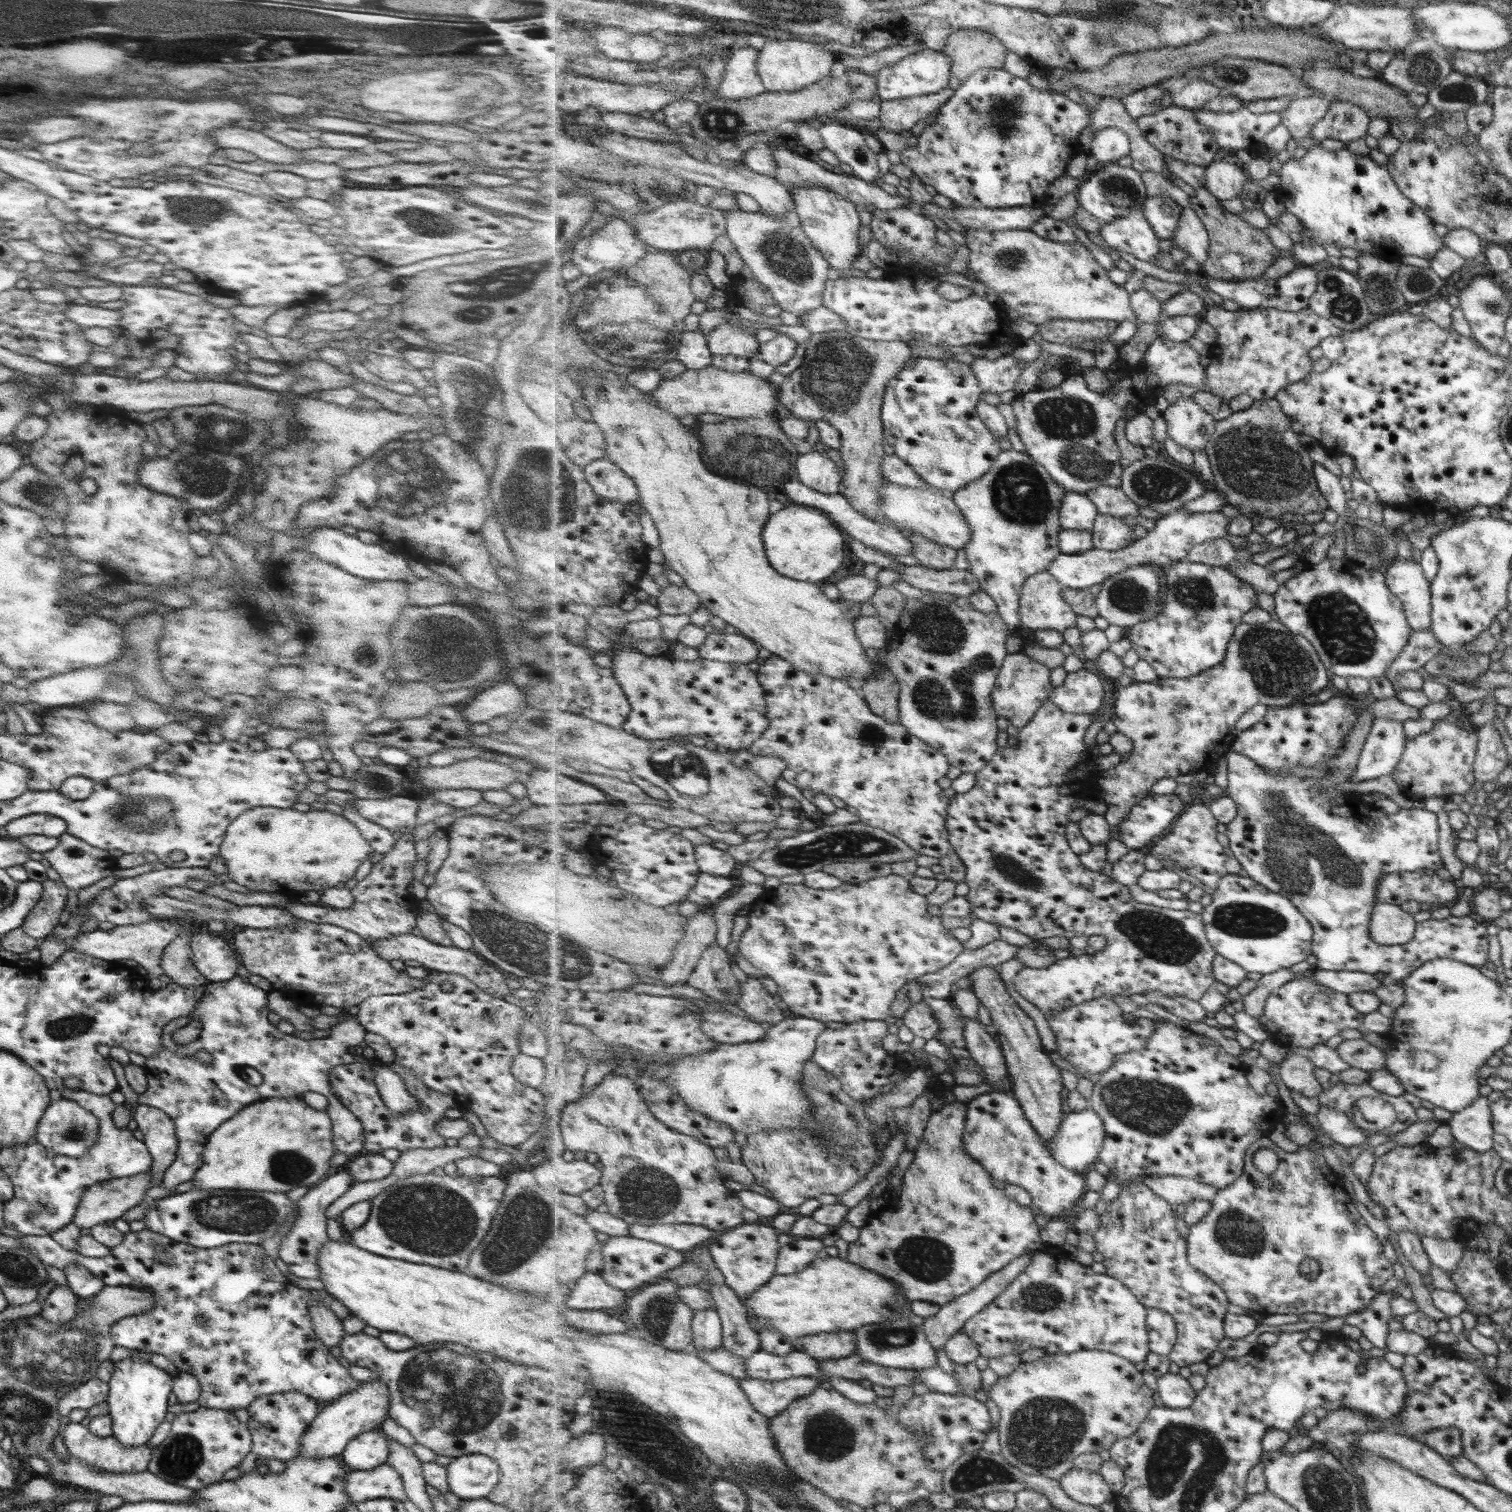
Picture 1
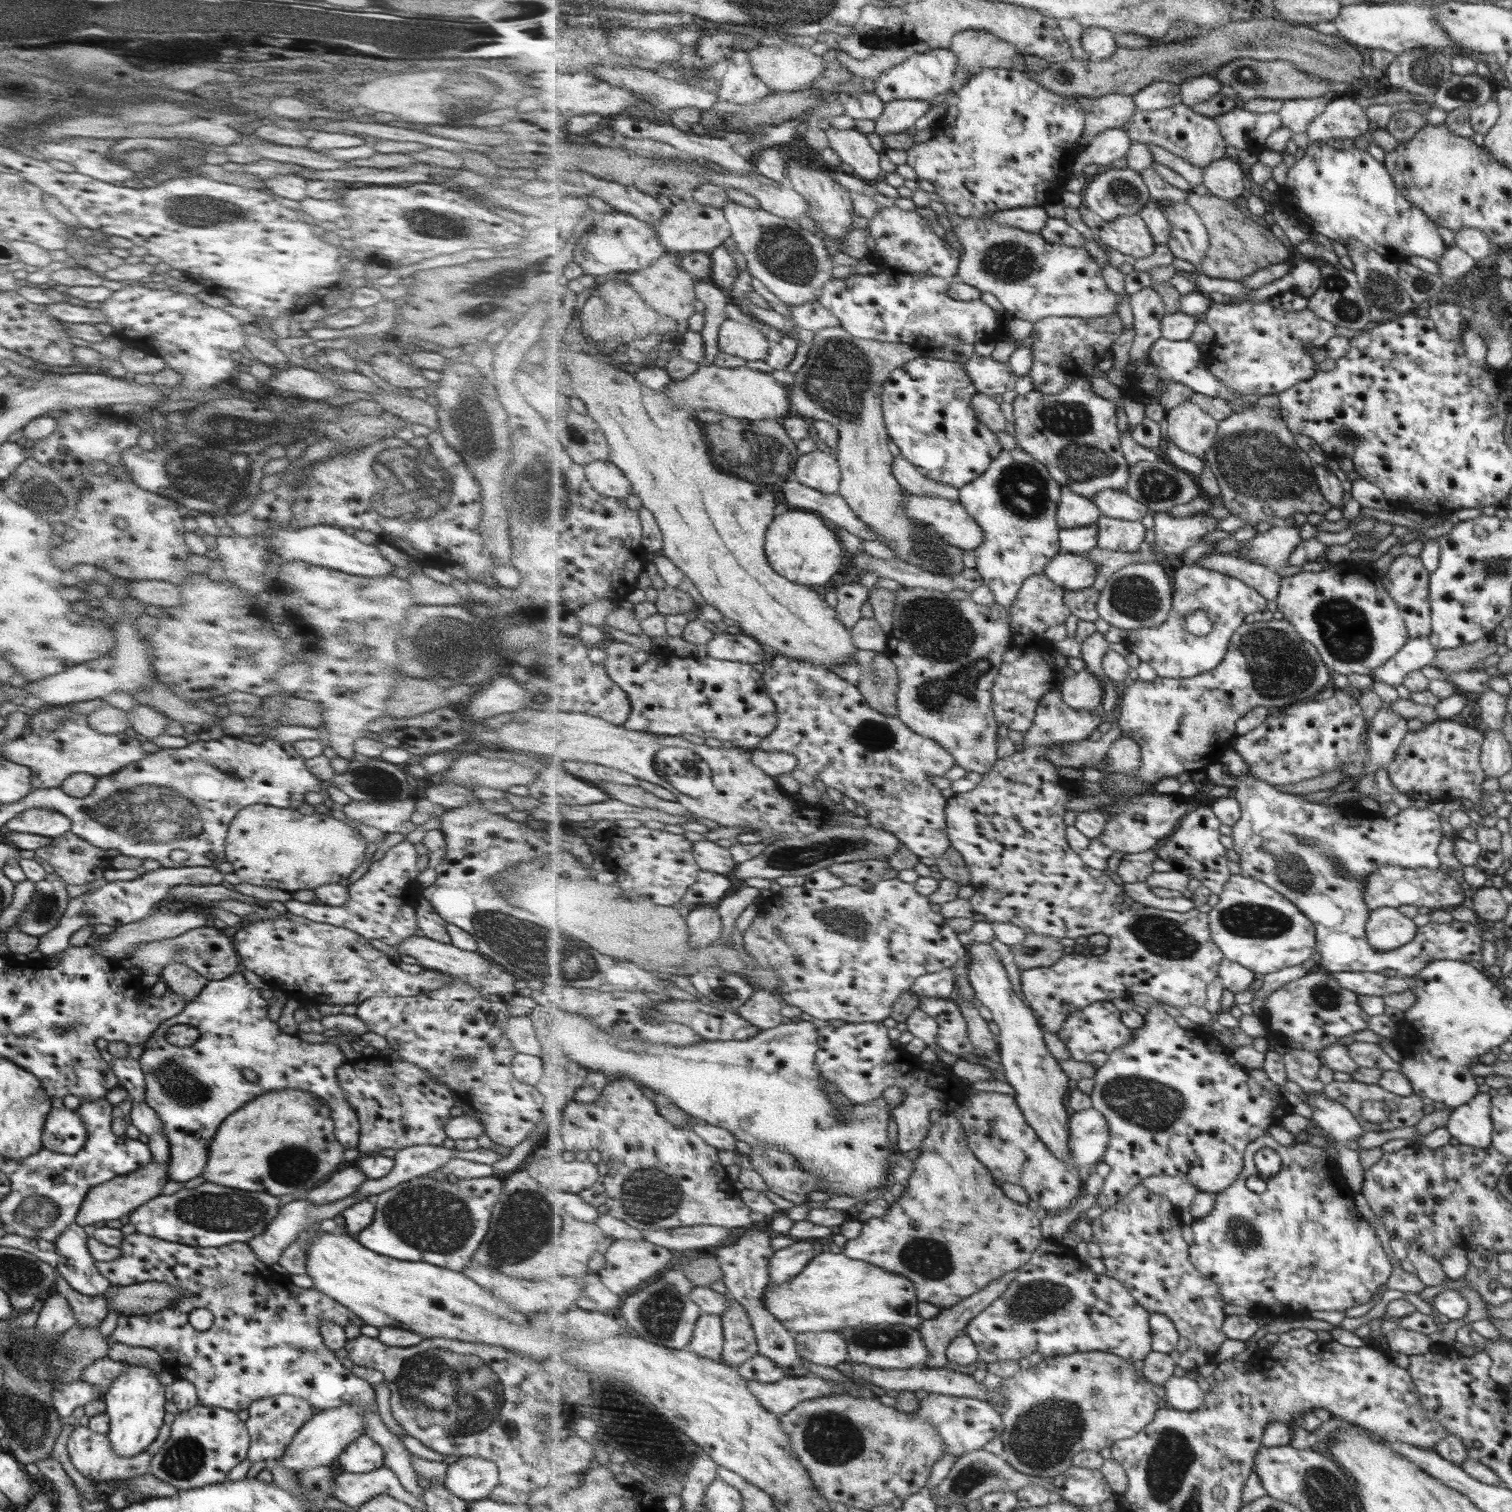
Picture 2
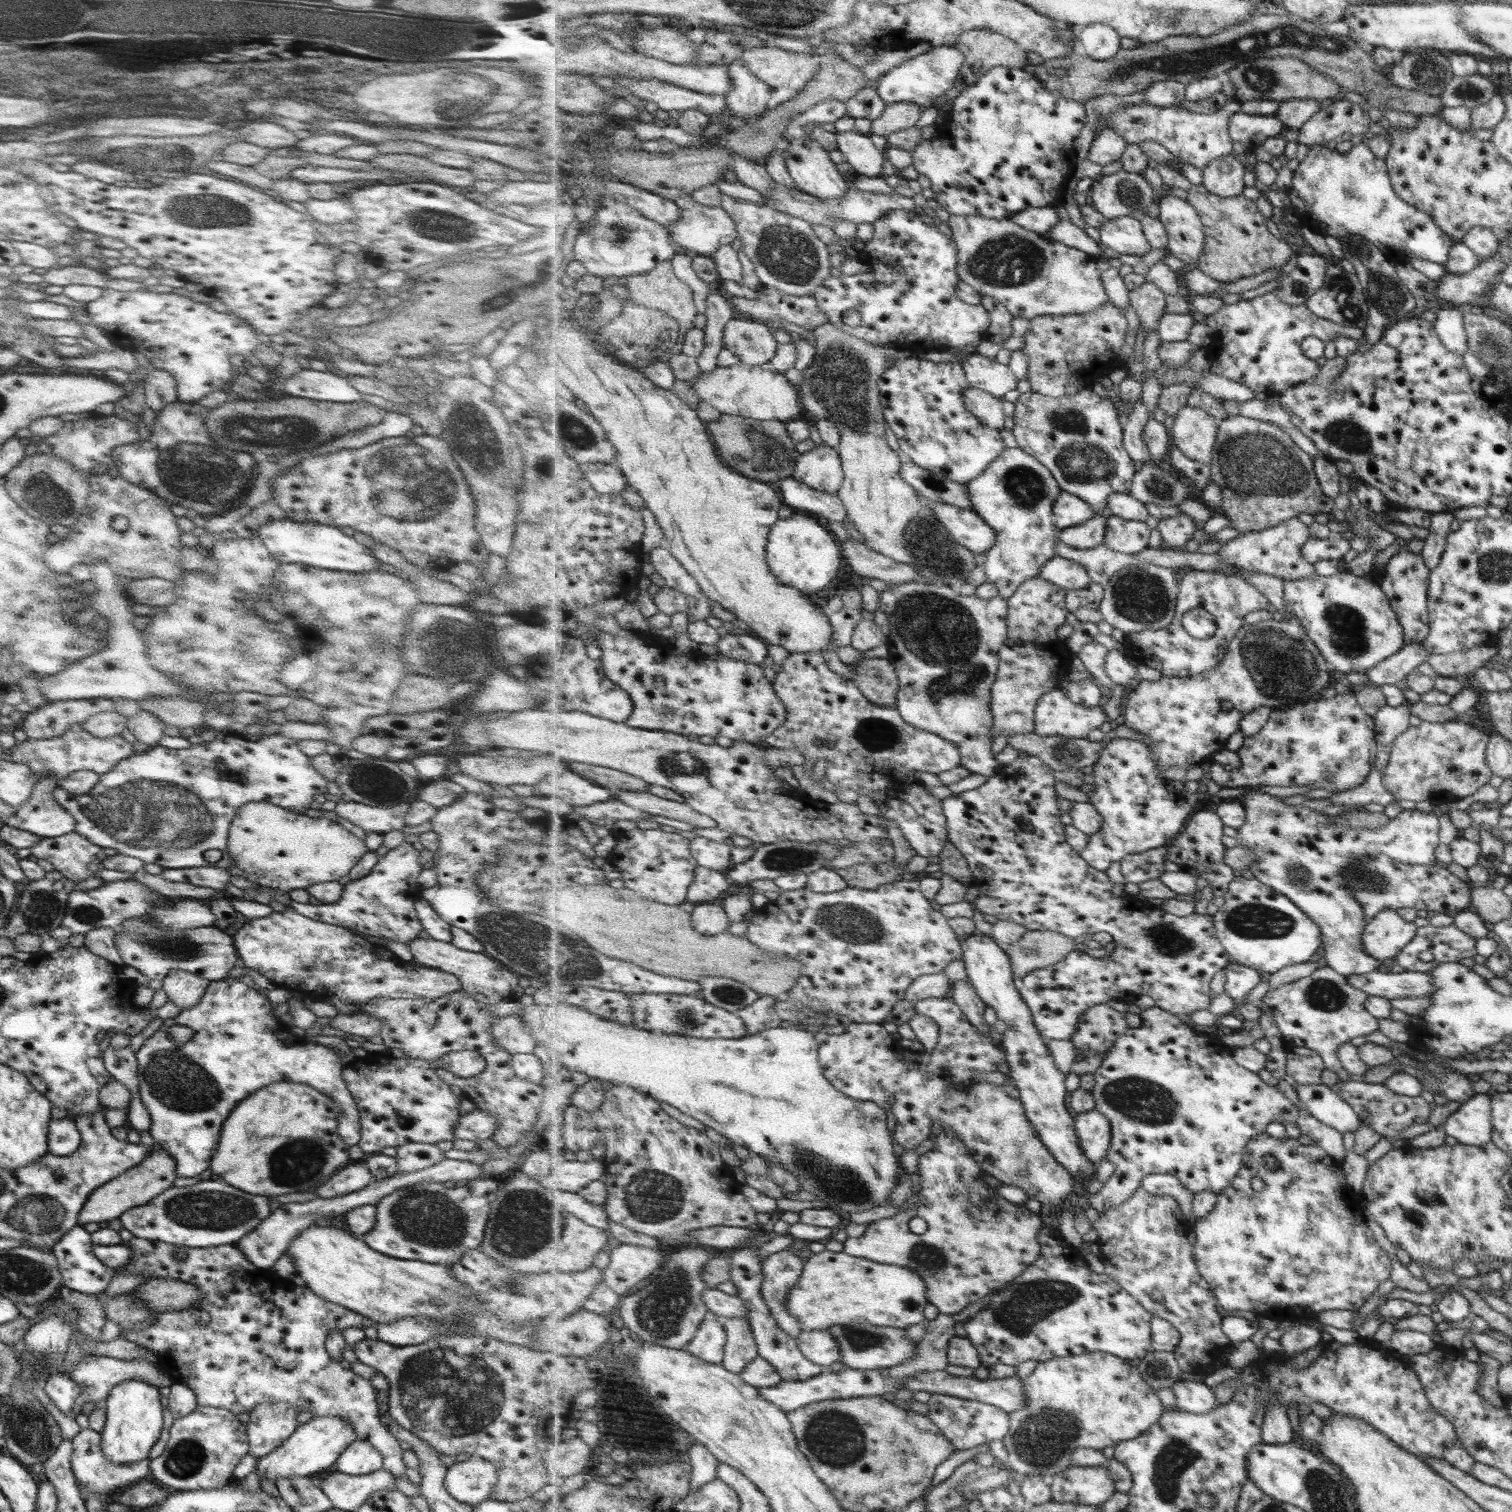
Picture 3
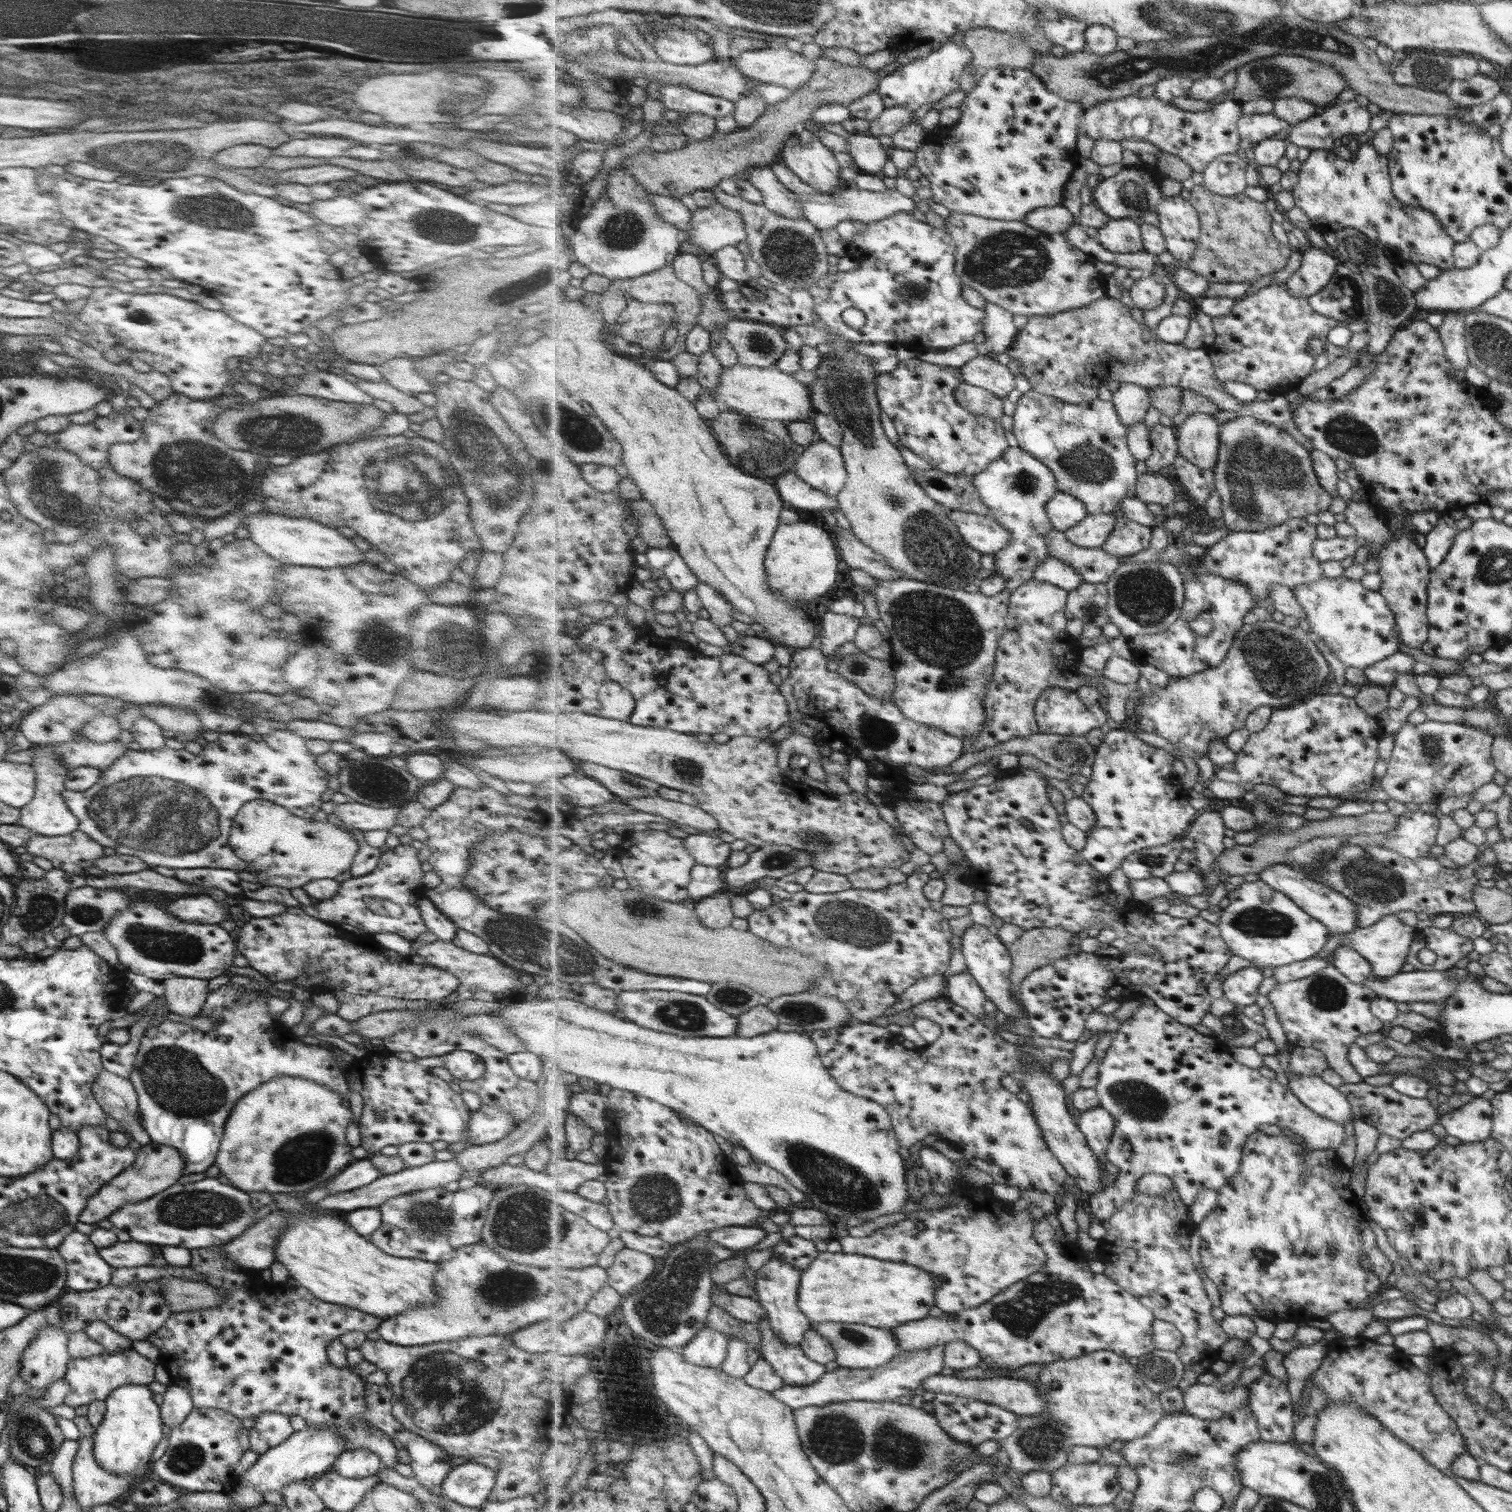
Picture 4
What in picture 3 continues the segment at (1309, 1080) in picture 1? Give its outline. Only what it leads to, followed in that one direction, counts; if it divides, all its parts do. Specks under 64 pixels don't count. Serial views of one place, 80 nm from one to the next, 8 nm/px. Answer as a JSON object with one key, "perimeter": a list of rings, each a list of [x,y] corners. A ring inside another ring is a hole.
{"perimeter":[[[1302,1046],[1286,1047],[1286,1073],[1296,1083],[1305,1086],[1323,1084],[1322,1073],[1326,1064],[1324,1058],[1316,1050]]]}

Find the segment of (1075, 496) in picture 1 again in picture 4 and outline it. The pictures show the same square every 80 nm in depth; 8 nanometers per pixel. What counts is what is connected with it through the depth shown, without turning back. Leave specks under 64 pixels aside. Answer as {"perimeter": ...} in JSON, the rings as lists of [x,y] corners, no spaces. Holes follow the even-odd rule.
{"perimeter":[[[1057,491],[1048,502],[1048,515],[1055,529],[1065,532],[1077,526],[1089,514],[1081,499],[1072,494]]]}

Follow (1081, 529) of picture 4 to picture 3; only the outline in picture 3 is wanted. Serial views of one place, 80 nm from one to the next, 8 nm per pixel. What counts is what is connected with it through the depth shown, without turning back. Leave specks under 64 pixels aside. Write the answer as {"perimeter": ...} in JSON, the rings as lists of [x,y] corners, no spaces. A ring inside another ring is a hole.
{"perimeter":[[[1097,515],[1091,521],[1060,530],[1059,538],[1073,548],[1095,548],[1104,544],[1106,530],[1107,516]]]}

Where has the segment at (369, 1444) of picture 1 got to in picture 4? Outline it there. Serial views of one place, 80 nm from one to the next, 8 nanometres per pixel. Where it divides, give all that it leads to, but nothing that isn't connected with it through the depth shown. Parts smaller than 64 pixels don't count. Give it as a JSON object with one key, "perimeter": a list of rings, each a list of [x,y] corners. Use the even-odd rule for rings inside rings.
{"perimeter":[[[350,1448],[344,1450],[330,1466],[343,1478],[365,1478],[374,1476],[381,1468],[379,1457],[366,1448]]]}

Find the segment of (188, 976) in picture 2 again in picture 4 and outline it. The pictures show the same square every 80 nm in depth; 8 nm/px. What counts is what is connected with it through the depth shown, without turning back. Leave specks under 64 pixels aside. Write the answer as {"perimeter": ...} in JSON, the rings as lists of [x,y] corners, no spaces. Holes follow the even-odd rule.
{"perimeter":[[[175,977],[163,981],[164,1004],[167,1011],[184,1018],[200,1014],[207,998],[207,981],[197,978]]]}

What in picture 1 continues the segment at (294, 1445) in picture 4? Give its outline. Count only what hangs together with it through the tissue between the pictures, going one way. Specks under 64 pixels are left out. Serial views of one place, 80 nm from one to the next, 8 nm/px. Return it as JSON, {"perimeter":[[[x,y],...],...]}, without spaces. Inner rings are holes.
{"perimeter":[[[379,1380],[359,1382],[357,1390],[341,1395],[337,1400],[325,1405],[314,1419],[305,1427],[299,1439],[298,1451],[295,1457],[327,1458],[339,1456],[345,1445],[358,1434],[373,1431],[381,1426],[388,1414],[388,1390]]]}

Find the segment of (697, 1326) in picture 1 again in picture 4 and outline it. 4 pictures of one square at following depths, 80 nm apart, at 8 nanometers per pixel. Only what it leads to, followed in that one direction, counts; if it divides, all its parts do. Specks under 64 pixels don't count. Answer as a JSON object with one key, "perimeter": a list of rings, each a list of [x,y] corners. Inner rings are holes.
{"perimeter":[[[705,1327],[680,1350],[691,1365],[720,1368],[728,1358],[729,1341],[724,1332]]]}

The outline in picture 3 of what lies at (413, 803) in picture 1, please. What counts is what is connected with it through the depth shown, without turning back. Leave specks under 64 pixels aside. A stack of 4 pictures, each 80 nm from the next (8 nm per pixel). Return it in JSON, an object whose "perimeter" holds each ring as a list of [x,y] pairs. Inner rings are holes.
{"perimeter":[[[341,801],[335,803],[334,811],[337,816],[345,818],[359,826],[366,833],[386,833],[390,830],[401,831],[405,826],[403,815],[407,812],[408,803],[401,803],[387,808],[367,806],[357,802]]]}

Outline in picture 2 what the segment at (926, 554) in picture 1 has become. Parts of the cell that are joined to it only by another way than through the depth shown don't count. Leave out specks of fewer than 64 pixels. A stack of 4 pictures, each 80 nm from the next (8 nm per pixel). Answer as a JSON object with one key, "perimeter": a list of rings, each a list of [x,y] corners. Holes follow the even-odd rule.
{"perimeter":[[[827,327],[817,331],[810,345],[809,360],[796,373],[795,382],[789,386],[789,402],[793,413],[813,420],[830,422],[839,431],[838,462],[843,474],[838,492],[856,512],[857,518],[866,522],[874,532],[892,542],[888,546],[902,560],[920,566],[933,574],[961,574],[965,568],[965,550],[947,542],[935,529],[910,519],[904,511],[905,488],[894,474],[894,457],[889,450],[889,431],[882,407],[883,385],[893,371],[919,356],[913,346],[897,342],[879,342],[857,338],[843,327]]]}

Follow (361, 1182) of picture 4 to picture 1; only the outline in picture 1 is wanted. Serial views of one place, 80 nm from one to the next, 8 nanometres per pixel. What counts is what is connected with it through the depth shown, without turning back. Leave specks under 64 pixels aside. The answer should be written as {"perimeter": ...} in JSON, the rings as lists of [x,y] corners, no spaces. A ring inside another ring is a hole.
{"perimeter":[[[335,1171],[331,1175],[329,1174],[319,1185],[307,1189],[306,1193],[295,1202],[297,1218],[293,1219],[293,1223],[291,1223],[285,1238],[282,1239],[278,1250],[278,1257],[287,1266],[288,1272],[299,1278],[318,1279],[317,1253],[324,1242],[329,1240],[325,1234],[327,1226],[324,1216],[325,1210],[332,1202],[335,1202],[336,1198],[345,1194],[353,1183],[354,1180],[349,1171]]]}

